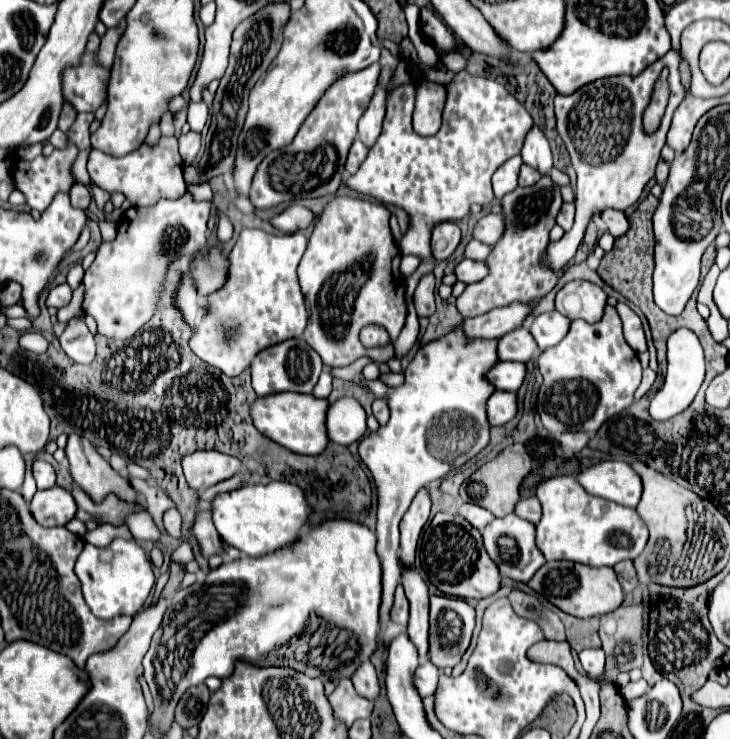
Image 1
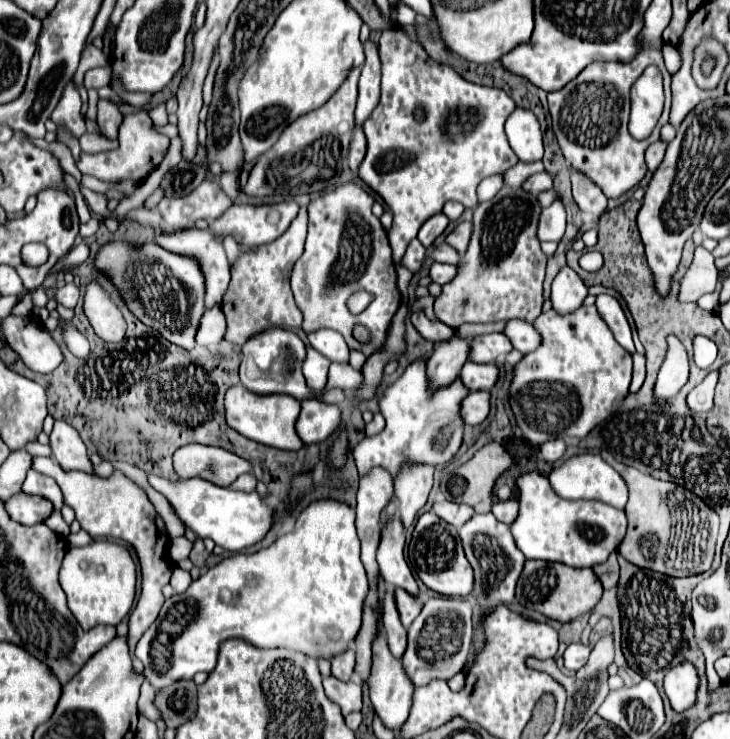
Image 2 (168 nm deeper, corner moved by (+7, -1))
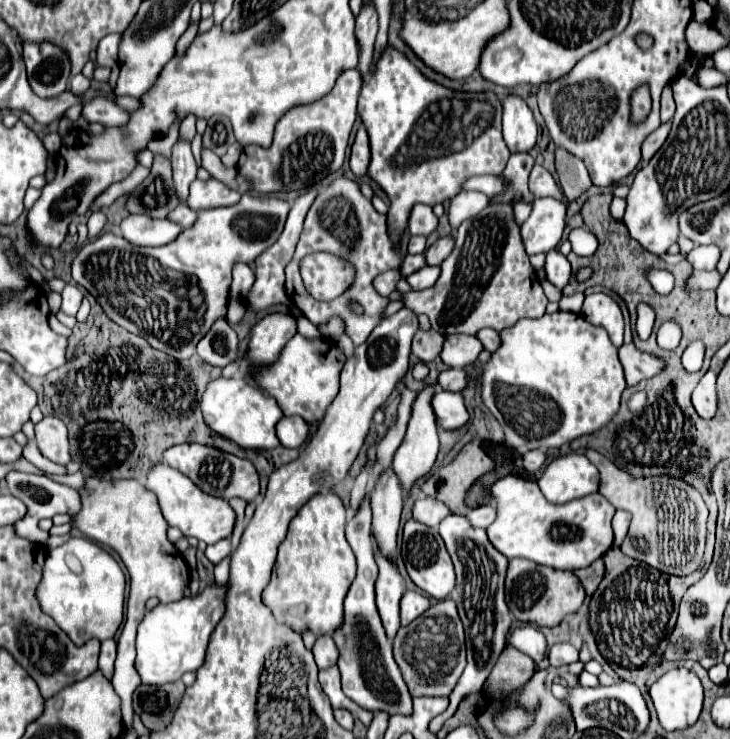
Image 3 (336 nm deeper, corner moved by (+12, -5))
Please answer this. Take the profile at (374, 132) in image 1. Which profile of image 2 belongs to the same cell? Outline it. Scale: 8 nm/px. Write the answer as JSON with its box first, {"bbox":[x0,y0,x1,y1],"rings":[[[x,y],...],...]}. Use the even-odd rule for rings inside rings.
{"bbox":[355,39,381,125],"rings":[[[367,39],[363,43],[365,47],[365,65],[361,69],[361,79],[359,79],[359,99],[357,99],[357,111],[355,111],[355,123],[363,125],[365,117],[377,107],[377,97],[379,93],[379,81],[381,81],[381,61],[379,61],[379,51],[377,45]]]}

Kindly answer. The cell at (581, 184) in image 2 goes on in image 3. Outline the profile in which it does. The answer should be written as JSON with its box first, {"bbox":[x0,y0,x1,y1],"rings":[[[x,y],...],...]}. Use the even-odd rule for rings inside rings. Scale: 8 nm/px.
{"bbox":[556,149,592,203],"rings":[[[556,149],[556,171],[560,177],[562,191],[570,203],[592,187],[586,165],[564,149]]]}

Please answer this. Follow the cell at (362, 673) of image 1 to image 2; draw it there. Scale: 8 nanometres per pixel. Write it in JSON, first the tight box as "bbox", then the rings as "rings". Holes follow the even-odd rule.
{"bbox":[331,647,355,681],"rings":[[[349,647],[345,653],[333,655],[331,657],[331,675],[341,681],[349,681],[353,675],[353,657],[355,657],[353,647]]]}

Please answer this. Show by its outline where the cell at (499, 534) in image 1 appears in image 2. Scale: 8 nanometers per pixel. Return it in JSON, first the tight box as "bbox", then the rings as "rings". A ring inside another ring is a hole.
{"bbox":[459,513,525,669],"rings":[[[483,513],[483,515],[473,515],[461,529],[459,529],[459,537],[463,543],[463,551],[465,557],[469,559],[471,567],[473,567],[473,599],[479,605],[479,619],[475,623],[475,653],[473,659],[469,661],[469,669],[473,667],[477,655],[481,653],[481,649],[485,647],[485,631],[483,631],[483,615],[487,615],[489,611],[493,611],[497,605],[509,605],[513,603],[515,597],[515,583],[521,575],[523,563],[525,563],[525,555],[517,549],[517,545],[513,545],[513,537],[509,533],[509,525],[497,521],[491,513]]]}

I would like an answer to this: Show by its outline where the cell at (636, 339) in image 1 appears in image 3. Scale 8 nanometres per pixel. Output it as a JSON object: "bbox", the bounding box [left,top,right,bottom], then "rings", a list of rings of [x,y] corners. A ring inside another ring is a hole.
{"bbox":[582,293,624,347],"rings":[[[604,293],[586,295],[584,307],[582,307],[582,317],[596,327],[604,327],[608,331],[610,341],[616,347],[620,347],[624,343],[622,341],[622,335],[624,335],[622,311],[610,295],[604,295]]]}

